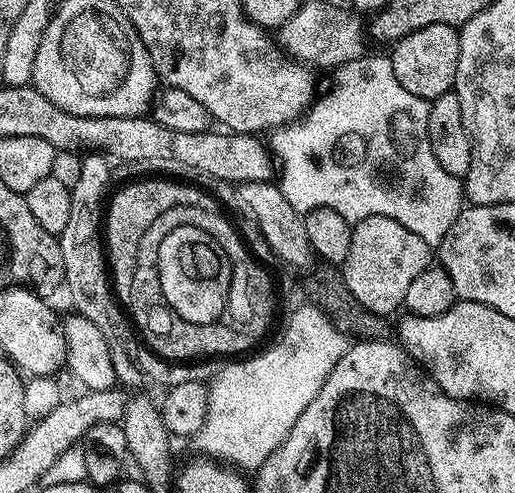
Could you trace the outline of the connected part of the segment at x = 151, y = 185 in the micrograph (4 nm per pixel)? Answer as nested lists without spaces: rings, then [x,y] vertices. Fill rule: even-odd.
[[[171,177],[143,178],[136,178],[118,188],[123,194],[123,205],[113,205],[110,202],[106,204],[105,250],[108,260],[134,261],[137,257],[137,245],[141,241],[141,233],[145,233],[145,229],[149,229],[150,223],[159,214],[165,213],[165,209],[173,209],[173,205],[197,205],[197,209],[216,210],[217,203],[215,203],[214,197],[206,195],[199,187],[190,187],[187,183],[174,183]]]

